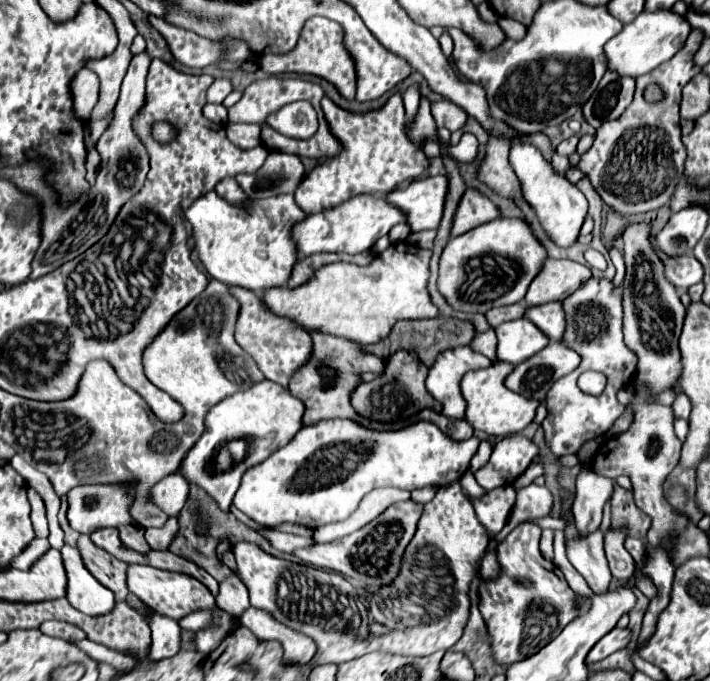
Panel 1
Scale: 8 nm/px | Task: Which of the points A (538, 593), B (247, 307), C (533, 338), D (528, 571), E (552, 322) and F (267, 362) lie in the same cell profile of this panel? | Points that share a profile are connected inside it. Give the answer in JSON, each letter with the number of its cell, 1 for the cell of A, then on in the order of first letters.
{"A":1,"B":2,"C":3,"D":1,"E":4,"F":2}

